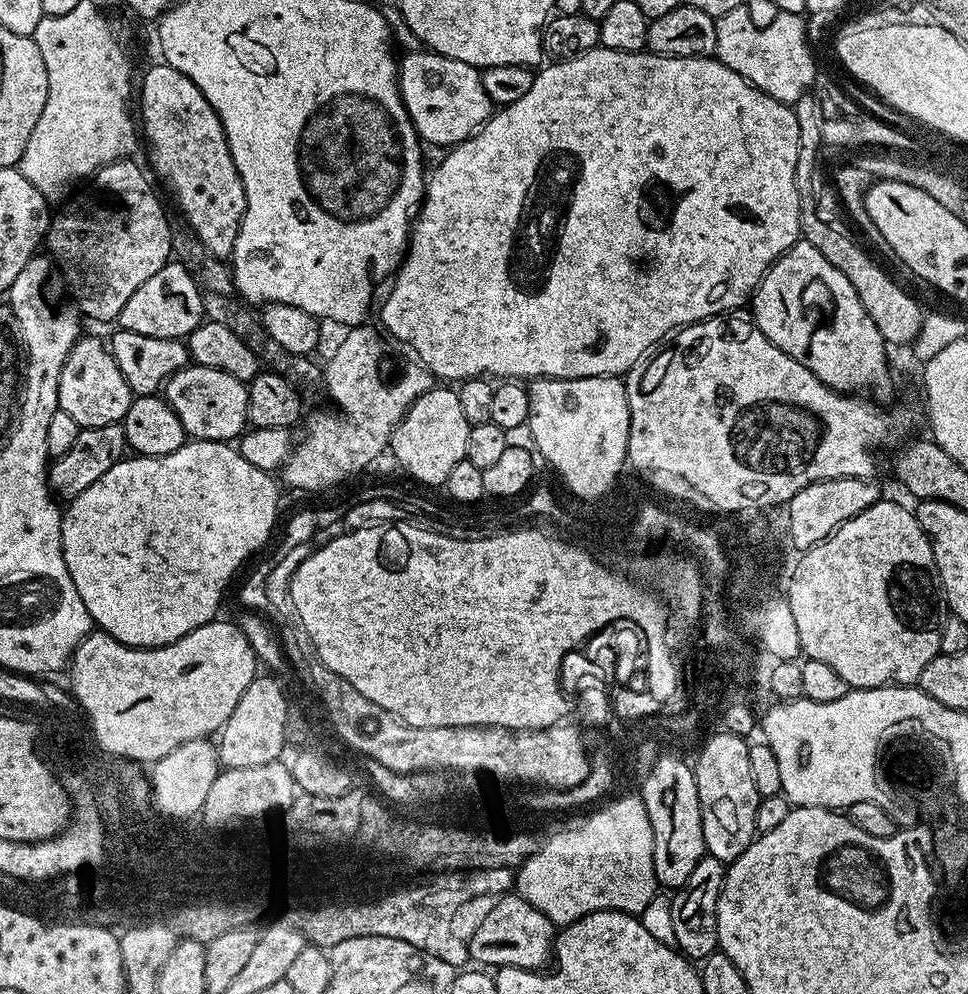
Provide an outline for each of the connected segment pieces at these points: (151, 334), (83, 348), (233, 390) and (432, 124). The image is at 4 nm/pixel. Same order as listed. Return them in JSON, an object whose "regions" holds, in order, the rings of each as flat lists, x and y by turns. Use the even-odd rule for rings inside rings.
{"regions":[[[178,262,164,264,153,276,122,306,118,317,119,327,134,330,134,334,146,334,146,338,170,338,184,340,192,331,204,323,206,317,202,294,194,278]],[[81,335,62,366,62,378,58,378,58,402,60,411,70,414,81,428,110,426,123,421,126,410,130,410,134,397,122,370,112,357,111,347,96,336]],[[189,363,188,367,178,370,162,389,163,399,178,414,185,433,194,440,235,441,235,436,249,427,248,384,226,374,226,370,214,370,210,366]],[[431,50,410,52,399,57,400,97,424,144,462,144,494,115,494,105,482,86,480,73,481,69]]]}

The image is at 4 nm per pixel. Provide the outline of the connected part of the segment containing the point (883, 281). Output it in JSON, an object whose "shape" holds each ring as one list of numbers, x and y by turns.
{"shape":[[805,94,798,98,794,105,794,111,798,118,798,138,800,149,798,150,798,166,794,166,794,186,798,190,798,202,800,203,800,231,803,239,830,266,842,270,846,278,850,278,850,286,854,286,854,294,866,306,866,314,874,318,874,326,882,334,882,338,889,345,904,344,911,345,916,335,921,330,921,324,925,313,916,305,916,300,908,292,903,292,850,237,844,232,839,232,832,224,827,224,820,217,820,191,824,188,824,176,820,173,820,148,825,147,822,138,822,110,815,95]]}

